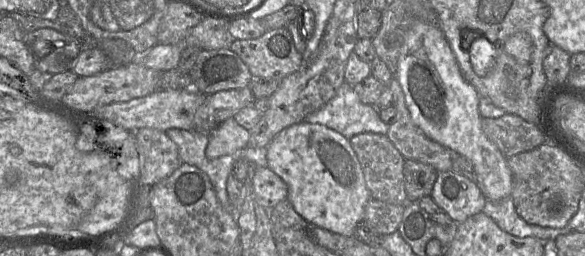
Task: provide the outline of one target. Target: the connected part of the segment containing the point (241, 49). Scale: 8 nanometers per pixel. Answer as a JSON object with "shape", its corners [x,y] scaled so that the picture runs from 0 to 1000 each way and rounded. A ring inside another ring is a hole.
{"shape":[[[491,109],[456,117],[438,152],[400,156],[393,180],[434,309],[482,313],[520,258]]]}

